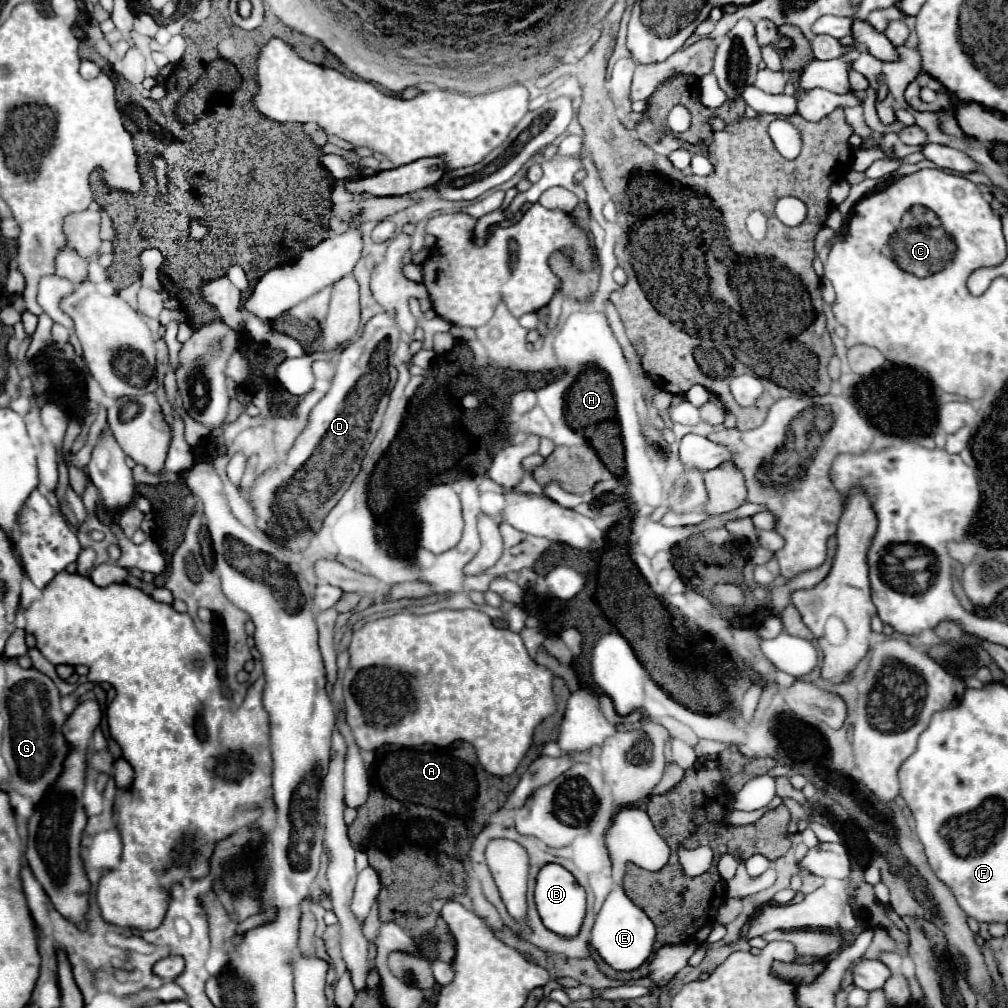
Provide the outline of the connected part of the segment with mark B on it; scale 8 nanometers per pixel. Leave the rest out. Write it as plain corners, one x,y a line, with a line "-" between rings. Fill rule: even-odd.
550,863
540,869
538,879
536,879
536,891
534,891
534,901
538,907
538,913
542,917
542,923
554,931
556,935
564,939
574,939
582,927
584,913
586,913
586,893
574,879
570,871
566,871
562,865

